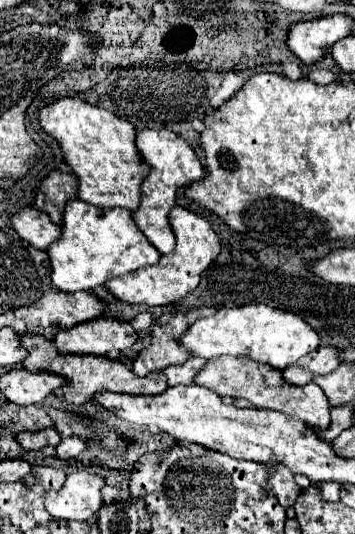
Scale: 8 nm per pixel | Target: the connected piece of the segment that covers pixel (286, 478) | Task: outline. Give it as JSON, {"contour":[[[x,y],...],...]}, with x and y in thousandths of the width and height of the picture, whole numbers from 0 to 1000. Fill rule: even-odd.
{"contour":[[[752,875],[752,904],[783,940],[803,951],[823,949],[848,923],[825,897],[825,886],[803,882],[803,875]]]}

